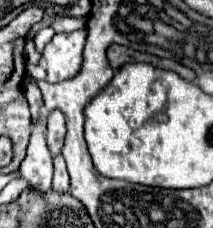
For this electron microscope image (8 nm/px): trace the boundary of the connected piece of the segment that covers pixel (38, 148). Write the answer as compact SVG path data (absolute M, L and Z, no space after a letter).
M41 116L34 125L28 143L28 155L20 165L22 179L30 181L32 189L50 189L52 187L52 157L46 149L47 118Z

